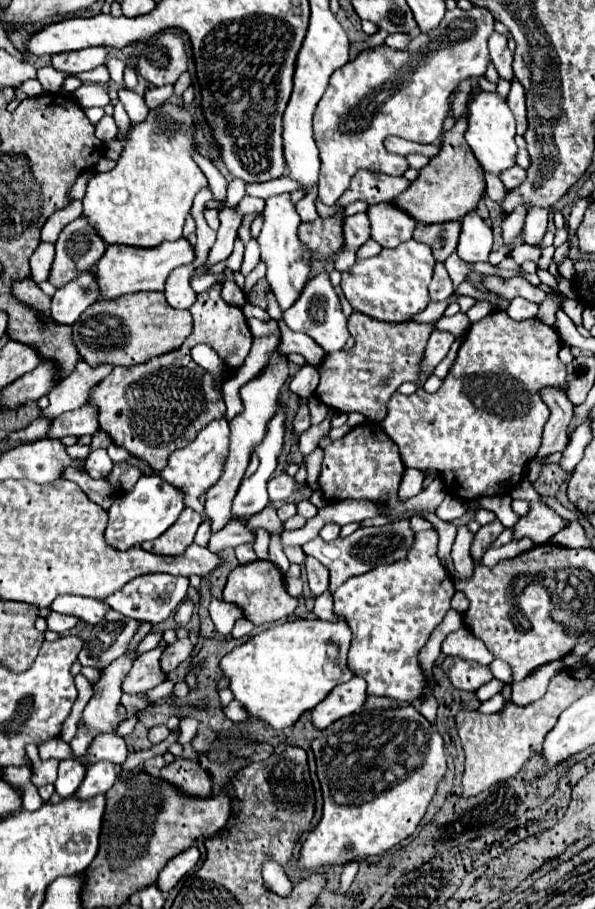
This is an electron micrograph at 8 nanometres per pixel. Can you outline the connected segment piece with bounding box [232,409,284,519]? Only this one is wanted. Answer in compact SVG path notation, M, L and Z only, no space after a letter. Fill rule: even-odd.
M278 409L278 413L270 419L266 441L262 441L262 445L254 449L254 457L250 457L246 477L232 503L234 517L248 519L260 513L270 503L266 483L276 469L276 461L282 451L282 439L284 439L284 409Z

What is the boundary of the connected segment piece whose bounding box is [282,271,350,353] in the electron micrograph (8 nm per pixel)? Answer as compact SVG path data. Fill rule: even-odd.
M320 271L318 275L314 275L308 281L308 285L302 291L302 295L298 297L298 301L288 311L284 311L282 319L292 331L302 331L302 333L310 335L326 353L340 351L350 337L350 333L346 329L346 315L342 311L340 297L334 291L334 285L332 285L330 275L326 271Z

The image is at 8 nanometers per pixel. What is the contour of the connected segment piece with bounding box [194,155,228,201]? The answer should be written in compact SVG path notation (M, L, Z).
M194 155L194 161L198 163L198 167L204 171L208 183L210 183L210 189L212 189L212 195L214 199L226 199L228 195L228 181L224 179L224 175L214 167L214 163L202 155Z

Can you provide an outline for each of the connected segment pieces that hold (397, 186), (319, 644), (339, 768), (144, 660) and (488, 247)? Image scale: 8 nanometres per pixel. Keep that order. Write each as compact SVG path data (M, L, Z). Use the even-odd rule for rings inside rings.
M358 171L352 177L350 187L338 199L338 203L342 207L348 207L356 201L364 201L368 205L392 201L408 185L410 185L410 181L406 177L390 177L390 175L382 175L382 173L374 173L374 171Z
M290 619L284 623L274 623L224 655L220 661L222 675L228 679L228 689L232 691L234 699L242 703L250 719L262 719L274 729L284 729L294 725L304 711L314 709L338 683L352 677L346 665L350 637L352 633L344 621L330 623L322 619Z
M400 703L392 709L364 709L342 717L318 733L318 737L312 741L312 751L316 755L318 779L324 793L324 815L302 845L302 867L348 863L352 859L378 855L394 847L416 831L440 779L446 773L442 735L414 705L408 703Z
M162 639L152 651L142 653L134 661L134 665L124 681L126 693L146 693L148 689L154 689L156 685L160 685L168 679L168 675L160 667L160 657L164 651L166 651L166 641Z
M466 215L462 219L462 233L458 241L458 257L476 263L476 261L488 261L492 251L492 229L484 223L478 215Z

